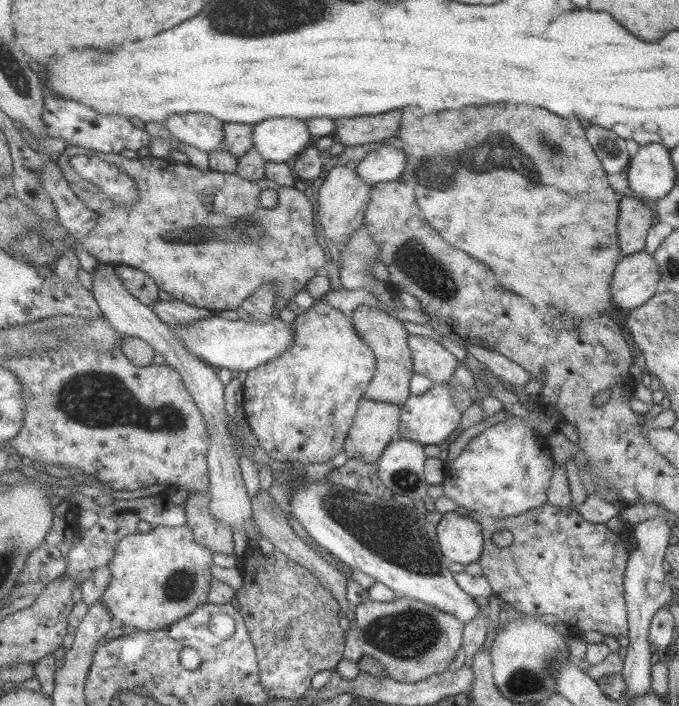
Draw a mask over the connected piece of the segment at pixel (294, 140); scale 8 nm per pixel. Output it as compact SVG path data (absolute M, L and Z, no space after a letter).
M277 117L254 125L255 147L269 161L293 163L315 140L302 118Z

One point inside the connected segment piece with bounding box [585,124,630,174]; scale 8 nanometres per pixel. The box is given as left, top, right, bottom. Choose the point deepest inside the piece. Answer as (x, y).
(610, 150)

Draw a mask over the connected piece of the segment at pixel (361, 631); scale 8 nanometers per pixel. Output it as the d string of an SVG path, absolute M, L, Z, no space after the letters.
M397 596L393 602L375 602L371 599L356 606L356 619L349 625L346 635L344 658L358 662L363 655L371 655L379 659L388 670L389 676L397 682L414 683L428 674L440 673L448 668L454 652L462 642L464 624L452 614L443 612L434 606L415 600L412 597Z

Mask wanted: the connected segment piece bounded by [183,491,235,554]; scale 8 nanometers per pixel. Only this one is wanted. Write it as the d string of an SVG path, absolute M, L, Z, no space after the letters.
M210 491L189 495L183 504L188 512L188 524L196 534L196 541L213 552L233 554L233 529L212 513Z

